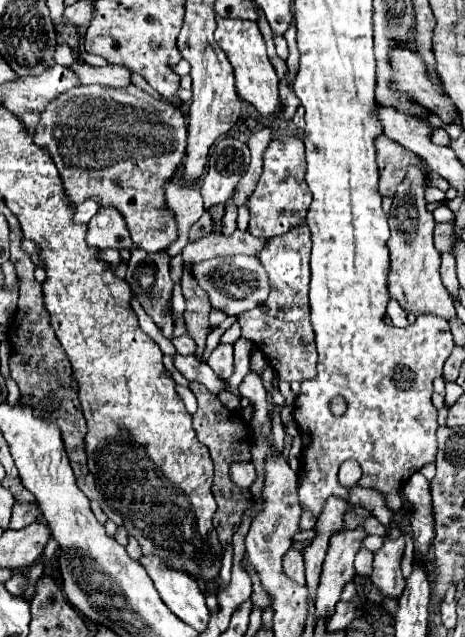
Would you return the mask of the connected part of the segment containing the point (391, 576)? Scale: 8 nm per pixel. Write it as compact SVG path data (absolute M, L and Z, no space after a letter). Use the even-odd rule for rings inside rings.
M386 535L383 546L374 553L373 569L370 578L384 596L398 598L404 590L404 578L400 570L400 560L404 554L404 536L390 539Z

